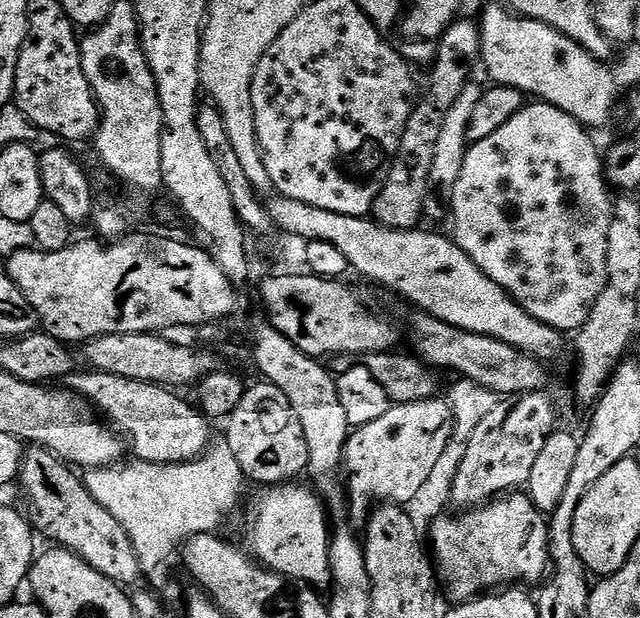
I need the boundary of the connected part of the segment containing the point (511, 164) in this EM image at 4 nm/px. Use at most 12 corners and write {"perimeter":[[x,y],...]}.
{"perimeter":[[548,102],[469,145],[454,241],[579,331],[608,279],[605,159]]}

